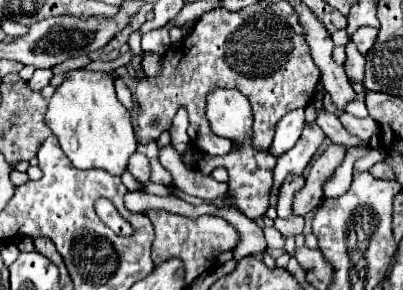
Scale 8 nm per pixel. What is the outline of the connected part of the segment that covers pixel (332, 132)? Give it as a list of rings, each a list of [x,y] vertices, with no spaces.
[[[319,109],[319,111],[317,111],[317,125],[325,131],[325,135],[327,135],[333,143],[339,143],[339,145],[345,145],[345,147],[353,147],[353,145],[369,145],[369,143],[363,143],[363,141],[351,137],[351,135],[343,129],[339,117],[337,117],[335,113],[325,111],[325,109]]]

